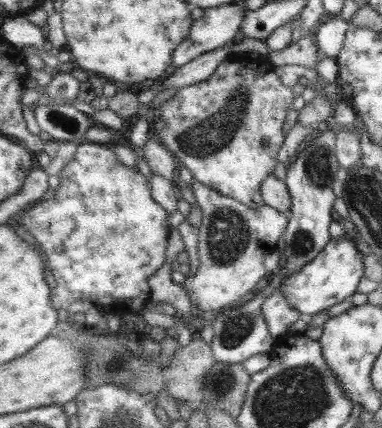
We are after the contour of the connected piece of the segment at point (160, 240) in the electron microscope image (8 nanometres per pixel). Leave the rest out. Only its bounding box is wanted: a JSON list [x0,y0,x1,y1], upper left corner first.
[20,141,170,316]

